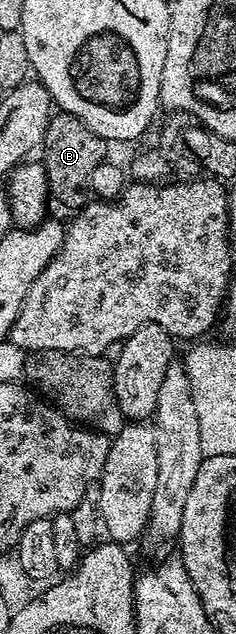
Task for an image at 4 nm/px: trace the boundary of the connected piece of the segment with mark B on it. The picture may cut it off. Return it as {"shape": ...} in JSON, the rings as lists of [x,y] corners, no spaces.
{"shape":[[[58,111],[50,115],[45,138],[39,149],[49,183],[50,197],[54,201],[57,199],[65,208],[84,208],[91,196],[90,184],[95,168],[107,160],[105,148],[107,141],[70,112]]]}

